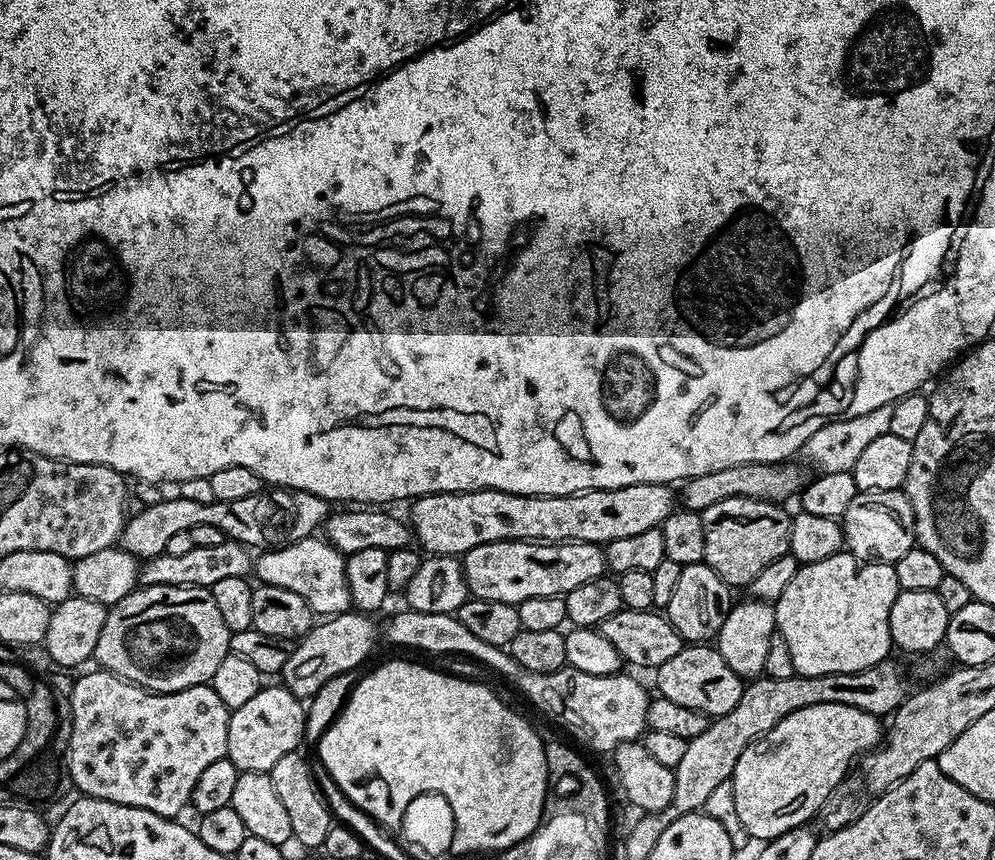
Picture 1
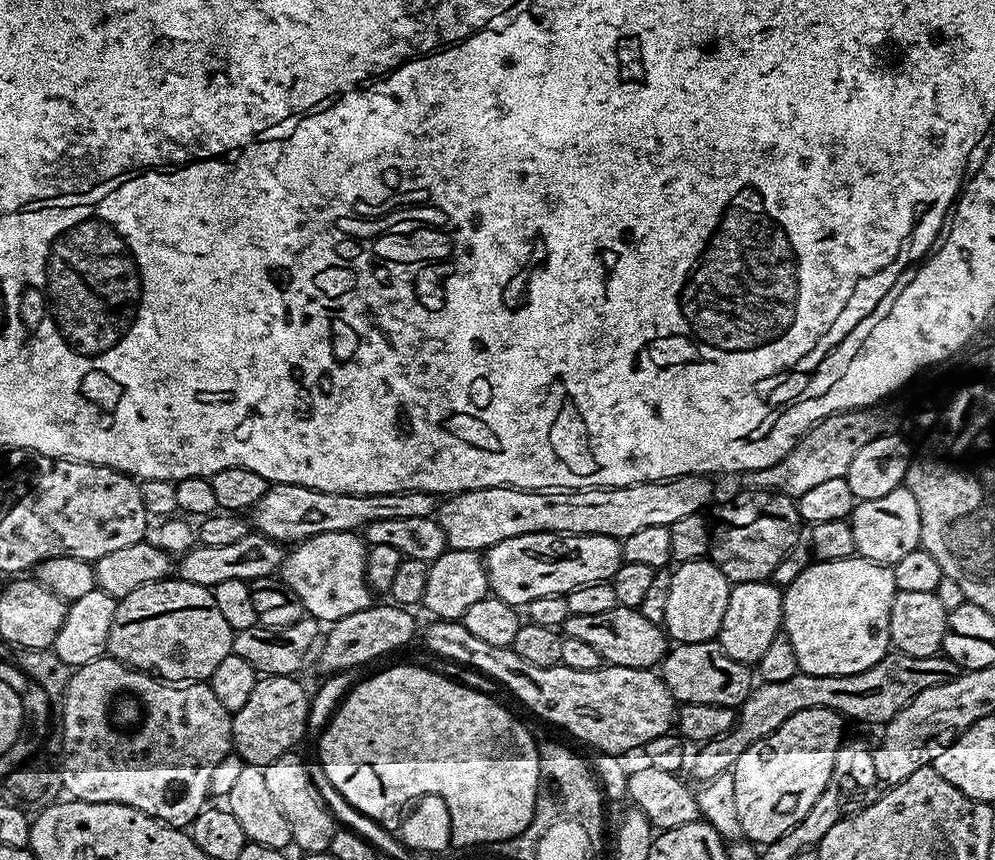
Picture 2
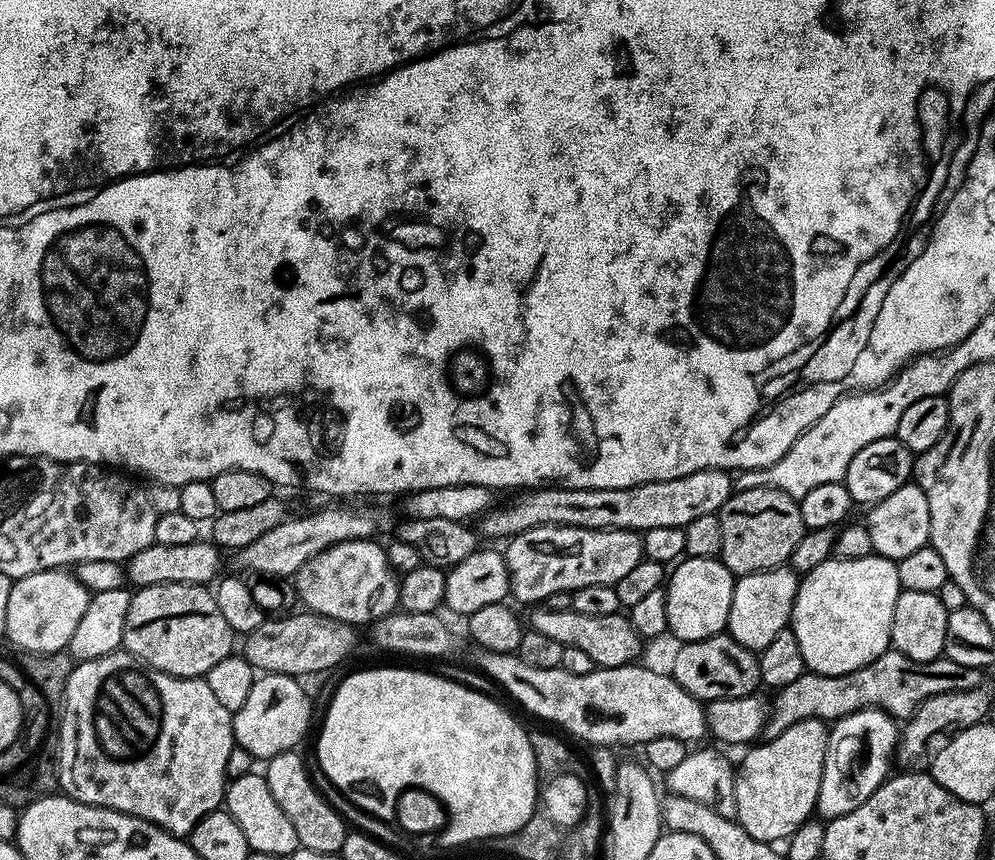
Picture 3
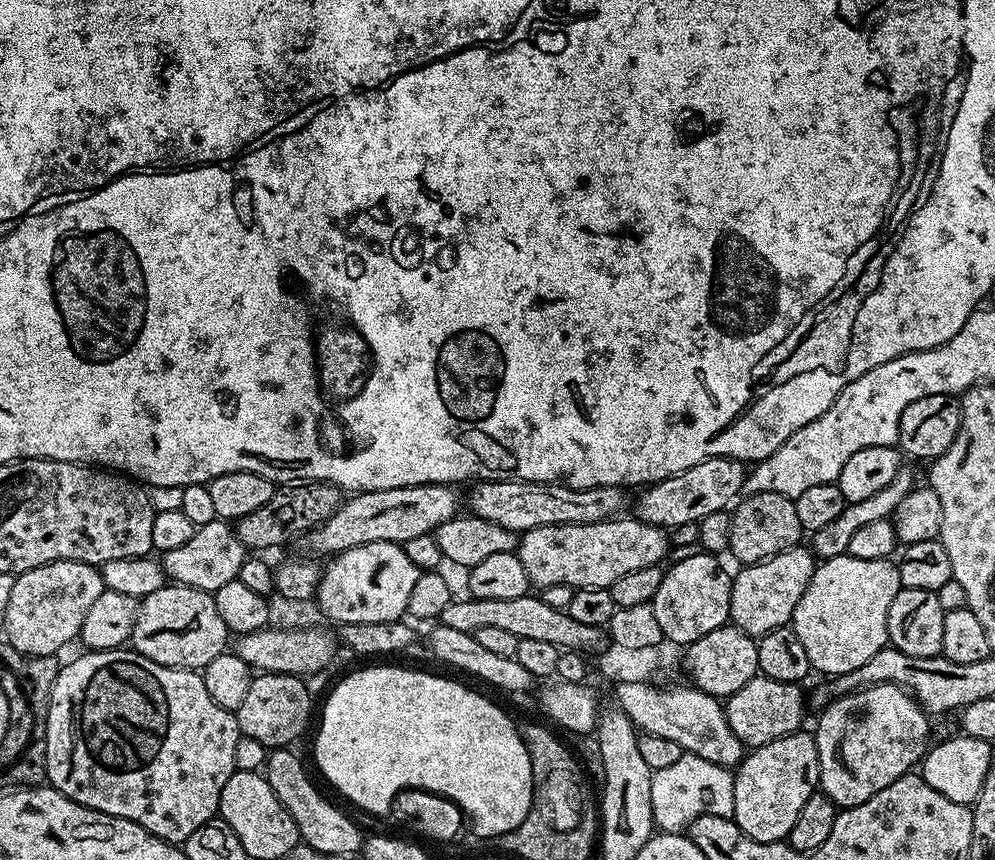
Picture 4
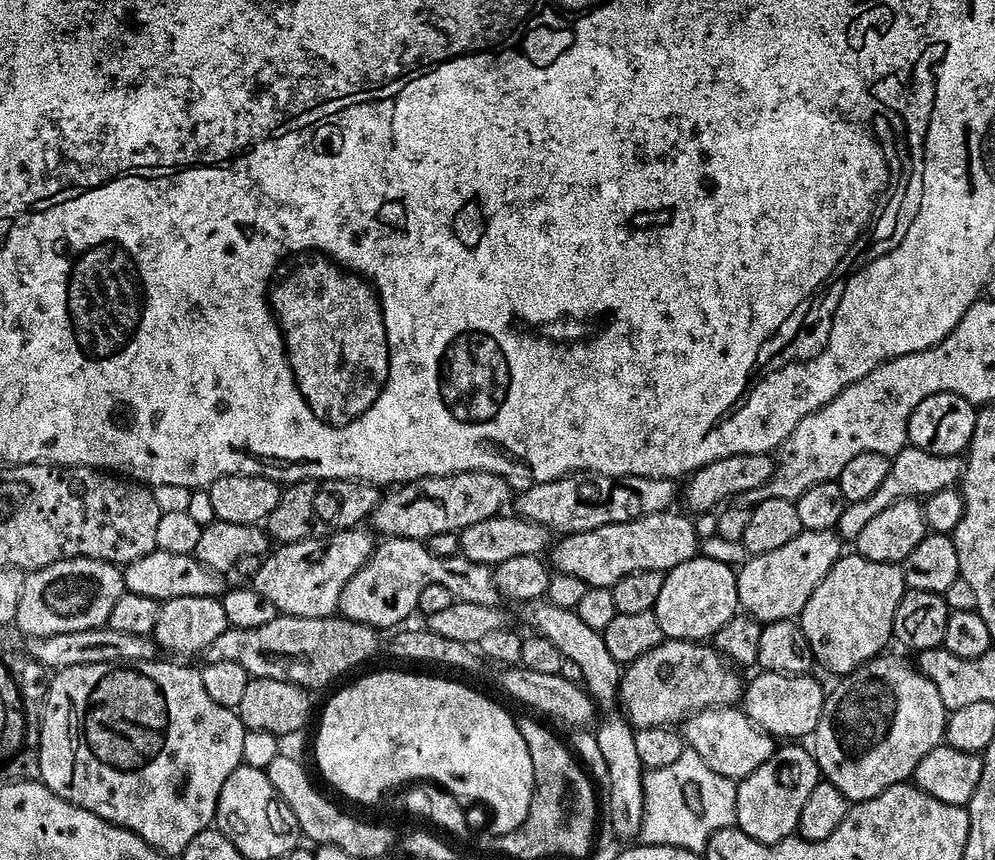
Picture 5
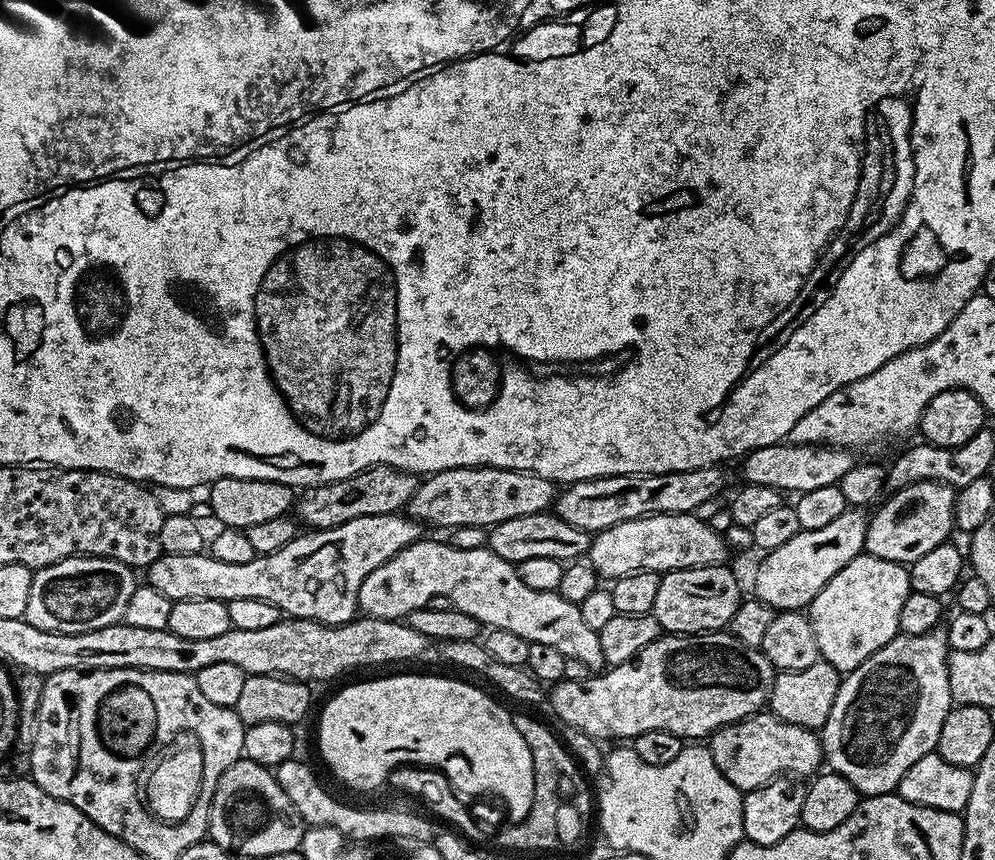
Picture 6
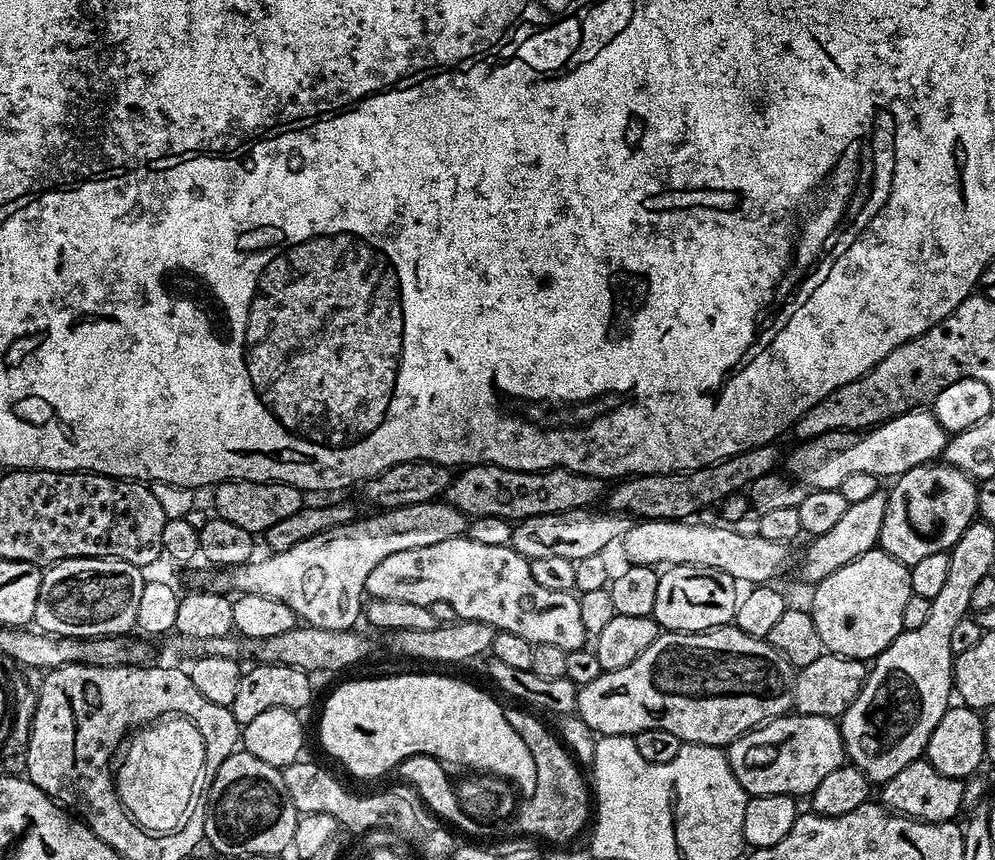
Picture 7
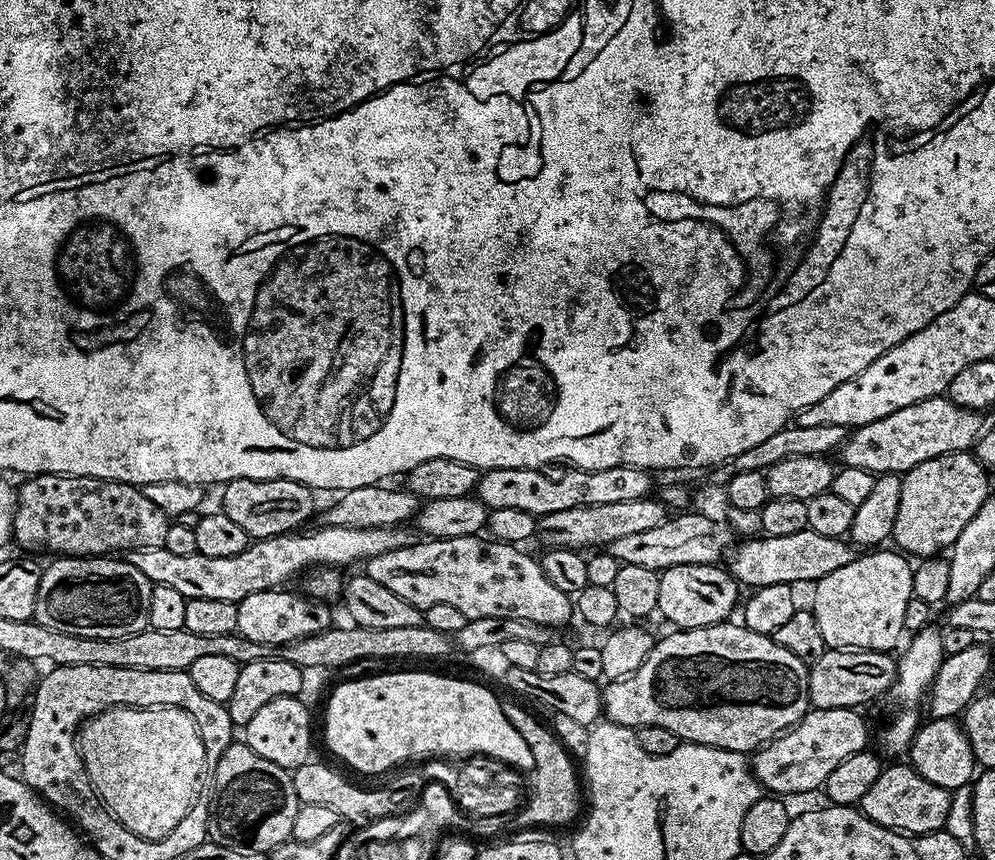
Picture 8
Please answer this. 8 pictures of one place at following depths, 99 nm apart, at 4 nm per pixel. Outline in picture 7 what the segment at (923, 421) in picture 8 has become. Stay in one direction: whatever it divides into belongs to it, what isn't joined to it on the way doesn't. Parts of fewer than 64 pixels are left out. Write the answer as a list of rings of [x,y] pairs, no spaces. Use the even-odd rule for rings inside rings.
[[[913,410],[872,428],[827,432],[809,440],[800,440],[797,448],[786,452],[787,475],[801,480],[809,489],[840,489],[842,481],[853,474],[874,474],[895,478],[914,470],[919,464],[933,463],[943,453],[950,433],[934,418],[931,410]]]

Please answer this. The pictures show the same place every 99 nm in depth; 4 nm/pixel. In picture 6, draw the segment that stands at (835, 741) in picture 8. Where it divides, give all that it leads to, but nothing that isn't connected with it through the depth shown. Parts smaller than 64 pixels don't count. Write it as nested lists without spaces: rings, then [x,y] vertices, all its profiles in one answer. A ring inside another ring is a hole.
[[[768,710],[722,726],[712,733],[706,747],[714,758],[714,766],[718,766],[718,770],[722,770],[722,774],[726,774],[726,778],[730,778],[742,794],[761,788],[777,778],[811,777],[821,771],[824,760],[824,749],[820,747],[819,735],[813,729],[794,726]]]

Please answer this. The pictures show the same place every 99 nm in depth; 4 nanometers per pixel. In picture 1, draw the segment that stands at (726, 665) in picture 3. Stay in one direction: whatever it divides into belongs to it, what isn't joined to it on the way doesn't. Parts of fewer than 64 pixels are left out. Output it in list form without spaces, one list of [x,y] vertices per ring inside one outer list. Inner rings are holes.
[[[704,642],[693,643],[674,654],[670,662],[655,669],[654,676],[660,687],[659,695],[670,698],[670,702],[678,702],[678,706],[686,706],[686,710],[698,710],[710,718],[734,710],[746,687],[742,677],[726,666],[726,658],[722,658],[718,649]]]

